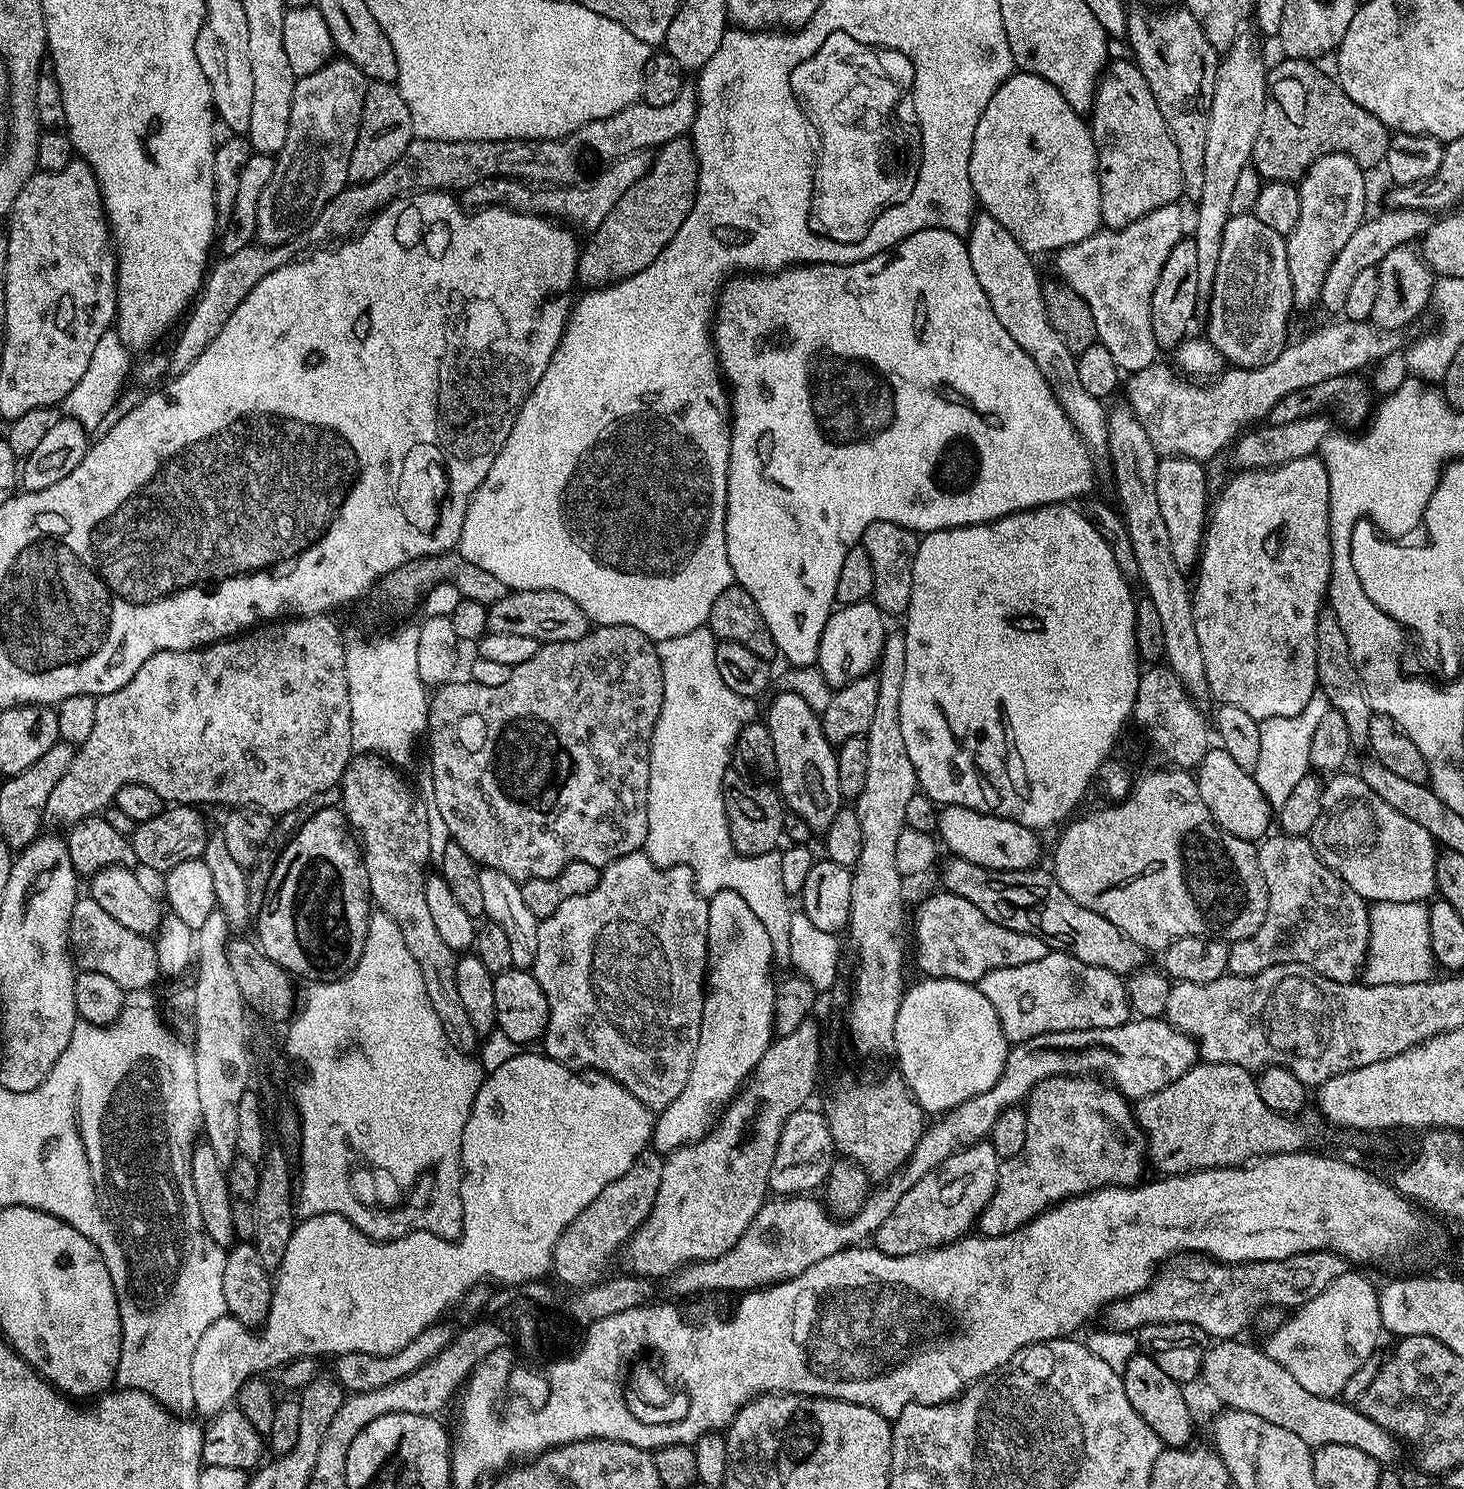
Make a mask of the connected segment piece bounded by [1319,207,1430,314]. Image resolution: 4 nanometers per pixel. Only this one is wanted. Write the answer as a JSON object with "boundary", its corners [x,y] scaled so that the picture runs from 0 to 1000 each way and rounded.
{"boundary":[[[949,139],[947,142],[943,145],[939,146],[938,148],[937,146],[932,147],[932,150],[928,152],[928,154],[925,154],[925,158],[920,161],[919,165],[917,165],[917,168],[914,168],[908,181],[906,183],[906,189],[903,189],[903,197],[901,203],[902,208],[913,210],[913,211],[917,210],[922,189],[925,189],[925,187],[928,187],[928,184],[930,181],[940,180],[944,176],[944,173],[947,173],[947,171],[949,171],[949,168],[958,164],[964,165],[965,163],[969,162],[975,154],[976,143],[971,141],[952,139]]]}

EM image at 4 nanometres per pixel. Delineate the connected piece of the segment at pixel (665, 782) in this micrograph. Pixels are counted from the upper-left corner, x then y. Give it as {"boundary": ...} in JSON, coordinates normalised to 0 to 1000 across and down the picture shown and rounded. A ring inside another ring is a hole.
{"boundary":[[[482,421],[477,423],[471,423],[471,426],[463,426],[463,428],[455,428],[449,432],[449,442],[452,447],[452,455],[454,456],[454,465],[452,466],[452,477],[449,480],[449,485],[447,488],[447,493],[445,494],[445,503],[444,504],[444,531],[443,531],[443,559],[441,560],[441,565],[439,572],[447,580],[451,583],[460,583],[464,580],[468,580],[473,585],[473,590],[479,602],[485,603],[488,600],[490,600],[493,598],[500,598],[501,600],[504,600],[504,603],[507,603],[510,606],[510,608],[512,608],[512,611],[515,611],[515,615],[518,616],[518,619],[522,618],[520,622],[523,622],[523,627],[526,627],[526,635],[527,636],[527,641],[529,647],[531,651],[538,650],[540,648],[540,642],[540,617],[542,614],[542,608],[540,608],[540,602],[537,595],[534,595],[534,580],[530,580],[530,576],[532,572],[524,572],[520,575],[508,575],[503,572],[501,565],[499,563],[499,555],[496,549],[496,541],[495,541],[495,531],[496,525],[495,525],[495,518],[497,516],[497,505],[502,503],[503,497],[505,495],[505,491],[512,486],[517,483],[516,473],[517,471],[513,467],[505,467],[501,466],[501,463],[499,463],[499,461],[496,461],[496,458],[493,458],[492,454],[490,453],[490,445],[488,445],[488,439],[489,439],[490,429],[486,426],[486,424]]]}

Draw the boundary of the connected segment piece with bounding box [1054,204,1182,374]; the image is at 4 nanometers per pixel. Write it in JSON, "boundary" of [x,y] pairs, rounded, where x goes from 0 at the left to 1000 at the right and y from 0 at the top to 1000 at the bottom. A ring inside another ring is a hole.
{"boundary":[[[797,137],[783,142],[768,153],[752,154],[721,170],[721,183],[725,185],[722,186],[745,206],[749,228],[758,235],[766,251],[773,251],[790,244],[791,234],[786,219],[786,203],[788,200],[791,184],[794,184],[799,168],[802,168],[807,160],[805,140],[803,137]]]}

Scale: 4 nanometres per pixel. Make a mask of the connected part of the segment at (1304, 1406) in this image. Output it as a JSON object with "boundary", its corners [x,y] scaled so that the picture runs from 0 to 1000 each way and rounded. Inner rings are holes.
{"boundary":[[[835,900],[829,902],[822,912],[820,927],[822,927],[829,938],[838,946],[857,950],[877,960],[881,960],[893,972],[903,970],[927,971],[944,985],[956,978],[957,969],[938,953],[934,952],[928,945],[916,940],[896,936],[891,934],[880,920],[863,908],[849,900]]]}

